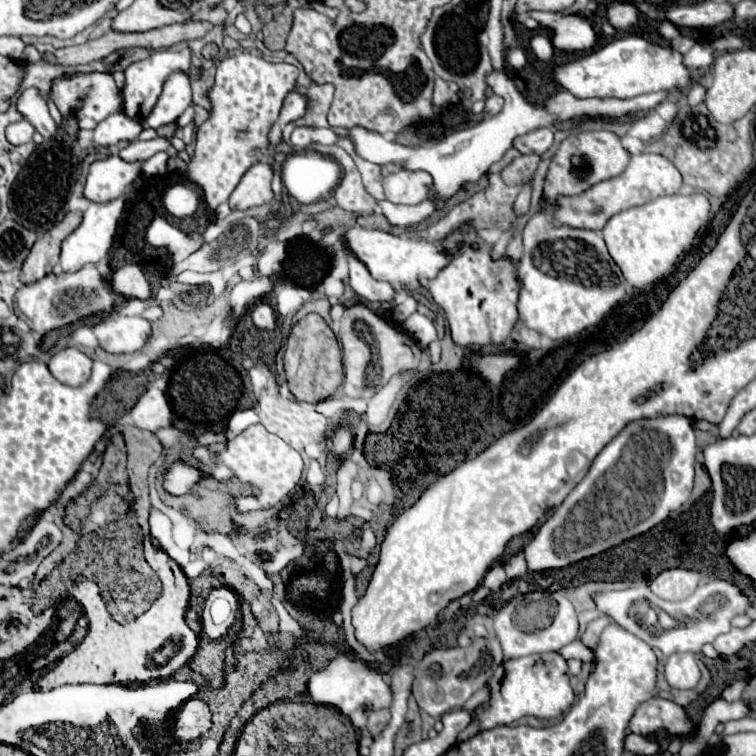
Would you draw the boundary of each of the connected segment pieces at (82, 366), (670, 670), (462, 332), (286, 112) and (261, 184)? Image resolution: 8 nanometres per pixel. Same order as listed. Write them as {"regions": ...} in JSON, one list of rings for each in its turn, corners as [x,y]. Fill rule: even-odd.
{"regions":[[[[63,348],[47,362],[51,374],[67,386],[85,384],[91,376],[91,364],[93,360],[77,348]]],[[[693,652],[687,654],[673,654],[665,664],[665,680],[671,688],[695,688],[701,678],[697,668],[697,658]]],[[[473,230],[461,232],[465,248],[451,256],[449,266],[445,266],[437,274],[437,278],[427,282],[427,290],[433,296],[433,300],[445,310],[455,344],[503,344],[517,322],[517,296],[521,284],[515,276],[515,264],[511,264],[505,258],[493,262],[489,256],[489,246],[481,238],[477,238]],[[473,242],[479,242],[479,248],[471,248]]],[[[291,90],[283,100],[283,106],[281,106],[277,122],[281,126],[287,126],[289,122],[295,122],[295,120],[303,118],[307,110],[309,110],[309,98],[305,94],[301,94],[299,90]]],[[[267,162],[253,164],[245,172],[241,182],[233,190],[233,194],[229,196],[231,210],[247,210],[247,208],[261,206],[261,204],[269,202],[273,198],[271,178],[273,178],[271,164],[267,164]]]]}

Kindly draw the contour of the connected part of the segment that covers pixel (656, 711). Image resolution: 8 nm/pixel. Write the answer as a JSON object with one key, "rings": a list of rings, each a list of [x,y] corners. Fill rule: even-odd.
{"rings":[[[651,698],[643,702],[629,722],[629,730],[639,736],[647,736],[661,728],[675,736],[689,736],[691,722],[681,706],[663,698]]]}

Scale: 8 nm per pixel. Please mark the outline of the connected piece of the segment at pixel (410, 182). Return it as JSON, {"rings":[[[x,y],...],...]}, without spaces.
{"rings":[[[399,170],[383,178],[383,190],[393,204],[421,204],[431,196],[431,174]]]}

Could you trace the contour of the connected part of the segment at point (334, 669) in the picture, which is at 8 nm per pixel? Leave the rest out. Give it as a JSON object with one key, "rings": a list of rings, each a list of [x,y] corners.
{"rings":[[[345,650],[339,652],[333,660],[329,660],[327,666],[313,670],[307,682],[307,692],[305,692],[315,704],[325,704],[325,706],[335,706],[339,712],[345,716],[351,714],[353,710],[361,706],[369,706],[371,710],[381,710],[391,706],[391,690],[389,684],[383,682],[381,674],[377,672],[375,666],[363,662],[357,658],[355,652]]]}

